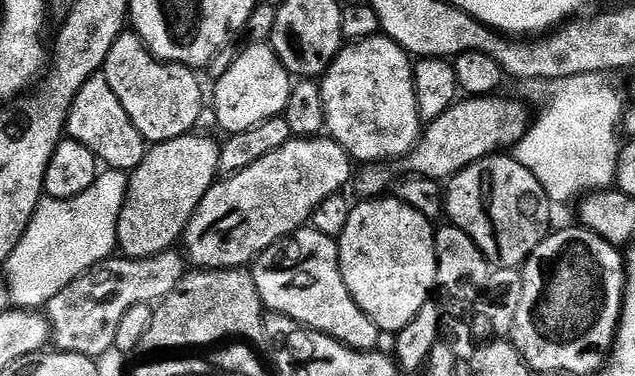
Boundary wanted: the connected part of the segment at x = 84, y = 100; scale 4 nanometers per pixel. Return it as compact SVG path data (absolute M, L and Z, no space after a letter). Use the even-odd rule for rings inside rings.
M100 72L88 78L74 97L74 102L70 105L69 121L75 126L73 137L81 140L89 150L101 152L106 149L119 149L119 156L126 158L127 171L133 172L146 155L148 146L142 133L124 117L120 100L116 100L116 92L108 88L106 77ZM114 134L122 134L122 142Z

